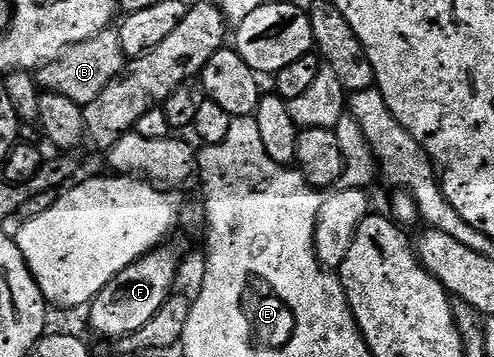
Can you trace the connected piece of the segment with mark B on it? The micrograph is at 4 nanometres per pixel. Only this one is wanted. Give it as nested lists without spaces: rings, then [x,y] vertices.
[[[115,30],[99,32],[80,44],[69,46],[63,55],[44,64],[37,72],[37,83],[43,92],[70,98],[74,104],[87,105],[113,82],[125,67],[125,57],[119,45],[119,33]]]

